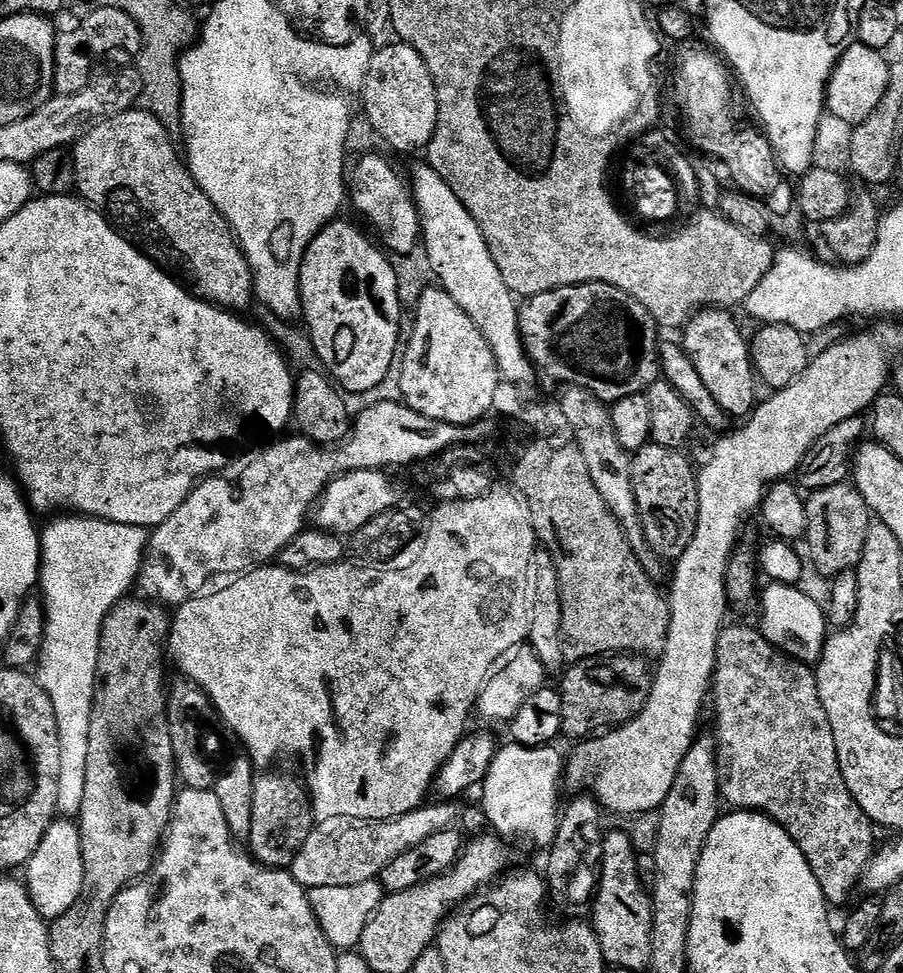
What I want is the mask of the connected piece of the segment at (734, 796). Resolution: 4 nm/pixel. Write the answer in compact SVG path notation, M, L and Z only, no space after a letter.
M730 624L720 629L716 673L712 675L710 689L711 703L716 703L714 739L723 803L732 804L728 806L736 810L763 812L782 826L798 850L802 850L810 870L814 870L814 878L818 878L825 900L832 906L844 904L858 888L866 866L873 858L877 829L850 794L846 778L842 778L838 750L834 746L834 730L830 730L830 718L826 718L818 694L816 673L802 661L784 655L760 633L759 627Z

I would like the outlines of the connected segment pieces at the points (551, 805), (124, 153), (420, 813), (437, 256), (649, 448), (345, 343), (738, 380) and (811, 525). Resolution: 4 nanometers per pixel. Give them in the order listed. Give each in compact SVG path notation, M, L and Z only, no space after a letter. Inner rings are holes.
M511 742L505 743L506 746L497 747L496 757L494 762L490 762L490 770L486 774L482 785L482 793L484 792L484 816L493 824L495 831L499 833L501 837L509 838L508 836L521 836L524 840L529 840L532 844L537 844L541 850L547 850L551 848L554 838L556 837L556 831L560 825L560 813L562 811L562 799L560 800L560 784L562 788L562 781L566 776L566 760L560 752L556 749L556 746L545 746L542 748L531 748L530 746L522 746L521 744L513 744Z
M133 110L101 120L91 125L71 149L76 171L75 191L79 199L101 212L120 235L131 240L153 260L165 265L188 264L193 276L191 291L201 300L237 314L247 313L254 304L248 259L232 233L232 227L216 209L214 202L206 198L178 148L176 153L172 144L175 144L173 137L169 136L162 122L146 111Z
M428 802L410 810L410 814L389 820L347 820L339 816L317 823L302 850L298 850L291 874L306 890L318 886L358 886L358 882L375 880L390 862L394 862L394 858L398 858L398 854L414 850L414 846L426 842L430 834L453 827L457 823L456 807L452 802Z
M427 162L413 166L410 191L419 212L422 246L427 250L437 283L478 326L494 354L501 377L513 386L530 383L535 379L536 371L521 342L518 302L498 271L481 228L462 206L454 190L446 186Z
M649 442L632 456L632 489L644 531L644 542L664 562L679 560L690 538L694 538L698 522L698 472L684 454L681 449Z
M344 218L333 220L310 242L300 271L303 323L327 375L344 392L364 392L382 382L395 348L402 344L402 297L392 260L361 228L347 224Z
M701 308L682 329L682 343L690 362L694 362L698 375L710 390L714 402L722 406L729 417L744 418L756 407L755 384L758 377L752 367L750 344L744 332L736 325L731 311L723 308Z
M851 483L826 486L826 490L811 493L806 500L808 535L806 545L812 551L816 568L827 578L835 578L844 572L853 571L862 558L866 546L866 530L874 519L866 506L866 498Z

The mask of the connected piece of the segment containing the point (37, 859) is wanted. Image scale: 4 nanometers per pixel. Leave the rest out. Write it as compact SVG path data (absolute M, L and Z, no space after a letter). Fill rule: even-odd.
M72 818L53 820L42 838L38 850L34 850L34 854L28 860L26 871L28 871L26 887L38 914L48 922L66 914L66 910L70 910L70 906L74 906L74 902L78 902L84 881L79 823Z

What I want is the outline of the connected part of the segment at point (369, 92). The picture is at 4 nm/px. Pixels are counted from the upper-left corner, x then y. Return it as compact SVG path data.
M395 42L385 48L377 47L370 58L370 70L366 70L366 78L362 85L364 92L364 116L368 124L396 152L420 152L427 149L434 138L434 130L438 126L438 94L434 90L434 78L430 70L426 70L426 62L409 44Z

